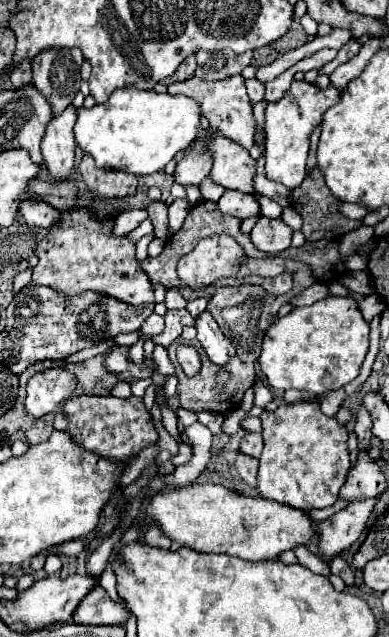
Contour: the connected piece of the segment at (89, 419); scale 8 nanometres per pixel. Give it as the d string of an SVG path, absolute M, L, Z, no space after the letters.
M73 396L55 416L55 428L71 432L81 446L113 460L137 456L145 446L157 442L157 430L153 426L151 414L135 396L127 400L115 396Z

